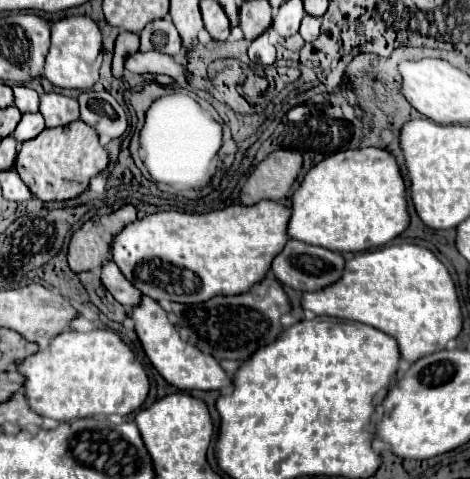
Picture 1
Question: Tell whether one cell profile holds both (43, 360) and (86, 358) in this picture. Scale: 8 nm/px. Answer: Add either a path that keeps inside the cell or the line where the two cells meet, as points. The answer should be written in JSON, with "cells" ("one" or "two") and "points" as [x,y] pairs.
{"cells":"one","points":[[68,353]]}

